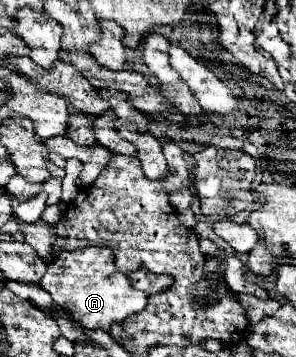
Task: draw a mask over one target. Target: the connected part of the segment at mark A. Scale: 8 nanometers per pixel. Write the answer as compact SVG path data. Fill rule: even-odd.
M83 247L61 253L47 265L41 287L53 297L57 305L69 305L71 315L87 329L109 331L111 323L123 321L125 317L139 313L147 305L147 295L137 291L125 273L117 271L113 251L103 247ZM75 263L83 263L83 277L75 279Z

